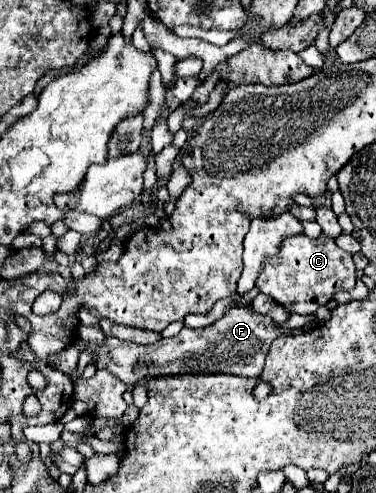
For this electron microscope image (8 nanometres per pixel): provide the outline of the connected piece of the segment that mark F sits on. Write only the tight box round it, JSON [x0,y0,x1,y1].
[98,309,288,387]

